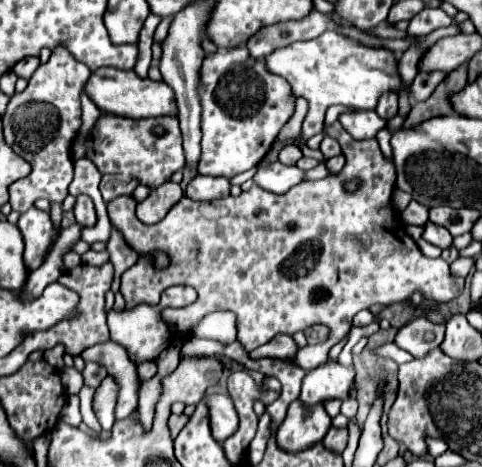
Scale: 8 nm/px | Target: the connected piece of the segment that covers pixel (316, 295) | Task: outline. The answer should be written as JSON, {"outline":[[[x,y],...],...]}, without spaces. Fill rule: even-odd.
{"outline":[[[338,120],[326,126],[324,132],[340,142],[346,158],[344,168],[336,176],[302,182],[284,194],[272,194],[252,186],[238,198],[228,196],[216,202],[194,202],[190,198],[182,198],[164,220],[152,226],[142,224],[136,218],[136,200],[132,196],[120,196],[108,202],[108,216],[112,224],[138,252],[138,262],[122,274],[120,292],[126,300],[126,308],[134,308],[138,304],[156,306],[166,288],[176,284],[192,286],[198,292],[198,300],[194,304],[178,310],[160,310],[170,334],[184,340],[206,314],[228,310],[236,314],[236,340],[246,352],[266,344],[276,334],[294,334],[312,324],[324,324],[330,328],[330,336],[320,344],[302,348],[296,356],[296,362],[304,370],[312,370],[328,360],[328,350],[350,332],[352,318],[360,310],[368,310],[372,304],[406,302],[414,290],[422,290],[424,298],[436,302],[448,302],[460,296],[464,290],[464,278],[454,276],[442,258],[426,258],[402,226],[400,212],[392,204],[392,190],[396,184],[394,164],[380,152],[378,140],[352,140]],[[352,178],[360,180],[360,188],[356,188],[356,192],[348,192],[344,188],[344,180]],[[158,250],[170,258],[166,268],[154,266],[154,252]]]}

